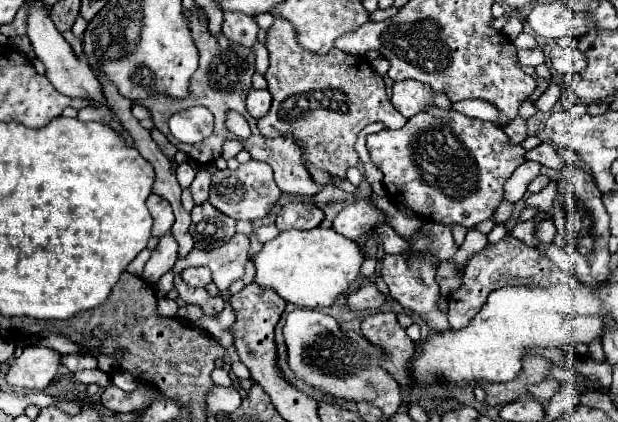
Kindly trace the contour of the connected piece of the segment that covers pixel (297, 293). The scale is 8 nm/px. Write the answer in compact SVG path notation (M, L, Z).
M311 228L311 230L285 230L273 240L265 242L263 248L251 258L255 266L253 282L261 288L275 290L283 300L299 308L323 308L349 288L357 278L363 252L357 242L347 240L333 228Z

